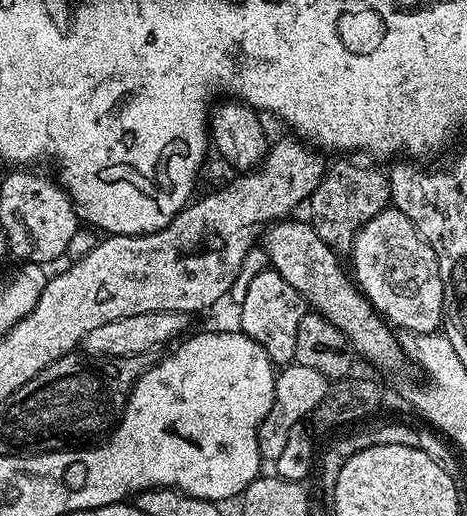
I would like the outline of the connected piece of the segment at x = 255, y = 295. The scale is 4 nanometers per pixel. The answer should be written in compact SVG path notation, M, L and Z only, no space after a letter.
M273 268L264 269L250 281L245 299L238 303L240 310L239 329L250 340L262 344L273 367L283 368L295 363L294 344L298 341L298 324L306 312L302 295L290 286Z

